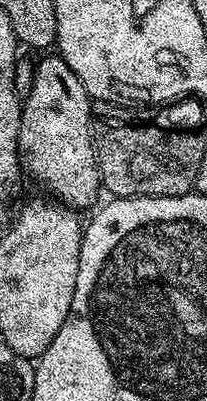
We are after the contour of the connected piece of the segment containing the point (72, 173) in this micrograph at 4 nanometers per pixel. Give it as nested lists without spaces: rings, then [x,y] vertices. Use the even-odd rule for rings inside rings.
[[[58,54],[47,56],[43,61],[34,65],[35,81],[30,94],[22,101],[21,115],[17,120],[19,136],[19,154],[22,167],[32,176],[41,180],[66,207],[71,210],[87,208],[101,193],[99,179],[99,163],[95,160],[95,146],[93,143],[93,115],[91,116],[92,97],[88,96],[85,86],[73,74],[70,66]]]

